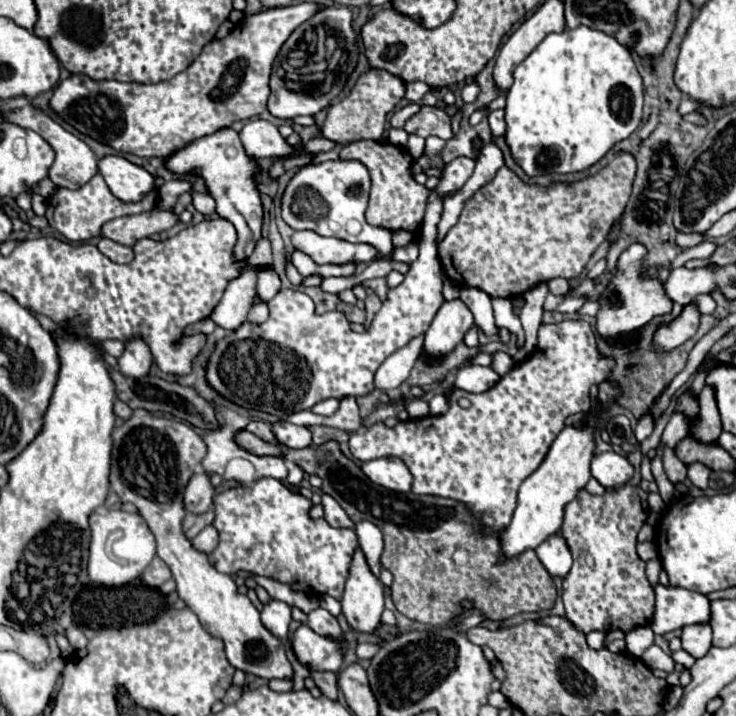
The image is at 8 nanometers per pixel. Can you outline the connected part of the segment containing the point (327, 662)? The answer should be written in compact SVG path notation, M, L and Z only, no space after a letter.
M302 624L292 636L292 652L298 662L320 672L338 672L342 666L342 648L338 642L318 636L310 626Z

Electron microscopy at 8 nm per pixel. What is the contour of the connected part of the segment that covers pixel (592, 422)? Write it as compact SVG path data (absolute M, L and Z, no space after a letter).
M604 380L602 384L598 384L596 410L588 412L580 426L572 426L572 424L566 426L552 442L552 446L550 446L544 462L538 466L538 470L522 482L520 492L518 492L518 506L512 516L512 522L504 530L504 536L500 536L502 550L506 556L510 556L510 558L518 556L520 552L524 552L528 548L536 548L550 534L560 532L566 504L570 500L574 500L574 496L578 496L578 492L582 488L586 488L588 480L592 478L590 462L592 462L594 450L596 450L596 442L594 442L596 424L600 418L604 418L608 414L610 406L614 402L618 402L618 398L622 394L624 394L622 388L612 380Z

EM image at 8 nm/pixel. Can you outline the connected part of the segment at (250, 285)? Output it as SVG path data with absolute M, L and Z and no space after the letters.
M246 264L242 266L242 272L230 280L222 300L210 316L218 326L234 330L246 320L246 314L252 308L252 300L256 296L256 276L258 268Z

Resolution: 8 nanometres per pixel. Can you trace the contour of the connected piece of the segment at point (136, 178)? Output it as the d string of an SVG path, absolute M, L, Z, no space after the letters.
M122 156L102 158L98 162L98 170L104 176L110 192L122 202L140 202L146 194L156 190L152 174Z

